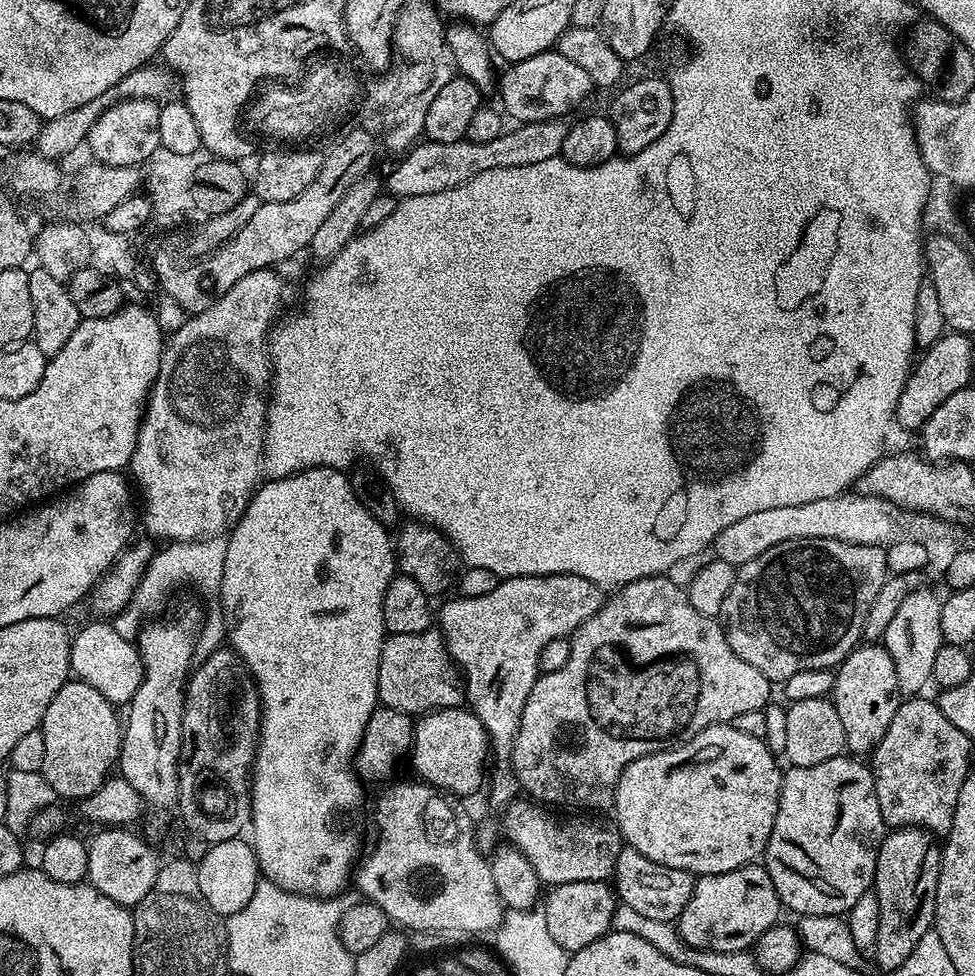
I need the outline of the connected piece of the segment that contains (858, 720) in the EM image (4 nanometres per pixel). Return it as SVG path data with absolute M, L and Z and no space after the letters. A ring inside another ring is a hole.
M864 642L852 649L850 655L835 669L830 699L833 706L837 708L845 731L847 751L852 754L871 753L872 749L878 746L878 742L882 742L886 730L890 730L890 721L893 720L902 699L898 686L898 674L894 674L894 662L883 643Z

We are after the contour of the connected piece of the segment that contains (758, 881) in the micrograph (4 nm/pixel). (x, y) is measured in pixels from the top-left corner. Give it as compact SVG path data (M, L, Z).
M753 862L738 870L699 877L680 915L678 931L691 948L742 952L751 949L766 930L777 927L780 912L782 905L768 869L763 863Z

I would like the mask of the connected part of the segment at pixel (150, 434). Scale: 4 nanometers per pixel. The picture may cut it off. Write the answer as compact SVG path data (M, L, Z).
M263 268L262 270L258 270L257 272L251 272L250 274L246 274L246 278L242 278L239 282L234 285L229 292L226 294L222 294L221 296L217 296L216 301L212 303L212 305L207 308L204 312L198 312L187 317L188 321L185 322L184 325L181 326L180 329L177 330L173 336L169 335L167 337L164 353L162 354L162 358L160 359L160 369L158 370L158 374L156 375L156 381L152 383L152 393L148 395L148 402L146 405L146 411L144 413L143 421L140 425L140 433L138 434L138 438L136 439L136 449L134 450L134 454L132 455L132 463L130 465L130 476L134 481L135 487L138 489L140 487L140 492L144 495L144 508L142 504L142 524L148 527L148 532L152 536L157 536L158 539L162 540L160 542L173 542L173 541L190 541L190 540L201 540L204 537L212 537L219 536L225 530L231 529L232 525L236 523L237 520L240 519L240 515L244 513L246 510L246 506L248 503L252 501L252 493L256 491L258 485L262 480L262 465L264 463L264 424L268 420L268 397L270 395L270 381L272 378L272 365L270 363L270 357L265 351L266 341L274 327L277 323L278 317L285 311L284 308L284 284L280 281L279 271L273 270L271 268Z

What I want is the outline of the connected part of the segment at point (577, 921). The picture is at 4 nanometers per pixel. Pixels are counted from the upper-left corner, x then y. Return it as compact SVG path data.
M605 881L558 884L549 887L542 900L546 930L550 938L554 938L554 942L558 942L558 946L569 954L582 950L582 946L590 946L590 942L609 931L613 927L617 907L618 897Z

